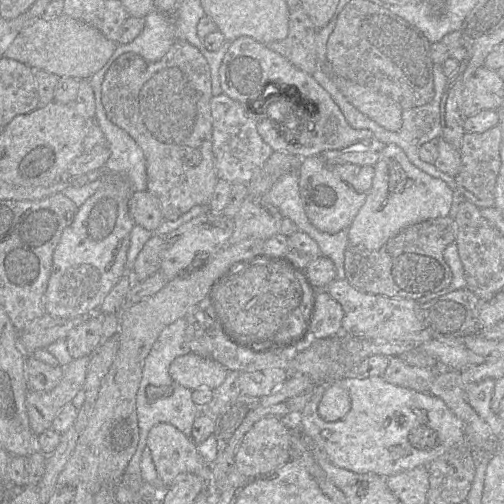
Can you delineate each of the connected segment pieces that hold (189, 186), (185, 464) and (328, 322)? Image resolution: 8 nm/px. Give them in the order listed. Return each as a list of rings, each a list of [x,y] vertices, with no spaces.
[[[177,40],[170,47],[168,52],[156,62],[148,62],[137,54],[137,57],[125,60],[124,63],[117,69],[117,65],[114,61],[105,75],[101,92],[102,104],[108,119],[116,126],[125,130],[135,140],[144,153],[147,174],[146,190],[157,198],[164,220],[176,220],[196,205],[209,207],[209,202],[219,179],[217,176],[213,154],[213,127],[210,107],[211,99],[213,97],[211,88],[211,72],[207,60],[201,52],[187,41]]]
[[[168,423],[155,425],[148,434],[147,446],[163,487],[169,487],[180,475],[195,474],[205,481],[205,488],[212,484],[211,465],[206,463],[197,451],[197,445],[175,426]]]
[[[326,290],[315,297],[315,312],[310,328],[310,339],[325,339],[342,332],[344,311]]]

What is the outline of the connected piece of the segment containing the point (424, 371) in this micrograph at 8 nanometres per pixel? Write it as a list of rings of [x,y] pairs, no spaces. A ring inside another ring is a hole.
[[[398,356],[389,357],[390,361],[383,374],[384,379],[394,385],[429,393],[436,372],[431,368],[407,364]]]

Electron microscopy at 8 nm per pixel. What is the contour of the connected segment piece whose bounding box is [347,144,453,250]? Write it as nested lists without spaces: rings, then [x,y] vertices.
[[[386,144],[382,156],[374,166],[375,175],[364,205],[347,229],[349,244],[368,250],[378,250],[404,228],[449,215],[453,196],[448,185],[441,179],[430,176],[418,169],[396,144]]]

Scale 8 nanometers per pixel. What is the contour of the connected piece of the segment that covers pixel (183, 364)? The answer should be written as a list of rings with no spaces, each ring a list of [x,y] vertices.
[[[193,352],[173,360],[169,368],[172,380],[190,390],[219,387],[229,370],[219,362],[206,359]]]

